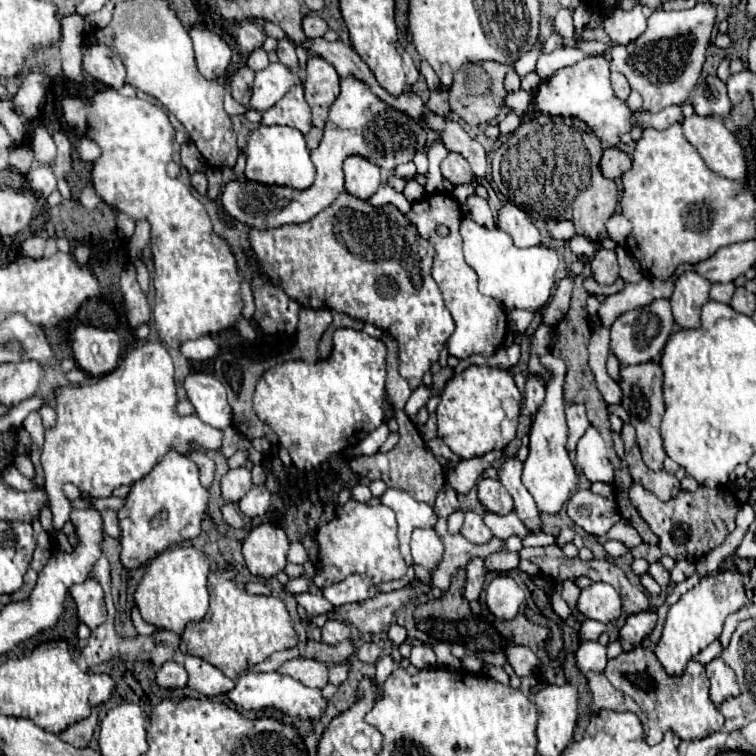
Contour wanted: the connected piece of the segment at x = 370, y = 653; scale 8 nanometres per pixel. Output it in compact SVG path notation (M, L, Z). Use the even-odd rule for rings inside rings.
M367 642L367 644L361 644L361 648L357 650L357 658L365 664L375 664L379 660L379 648L377 644L373 642Z

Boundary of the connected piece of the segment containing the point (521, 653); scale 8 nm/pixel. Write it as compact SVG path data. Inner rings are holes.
M509 644L503 652L507 652L507 662L513 666L517 676L531 676L535 672L537 656L529 648L517 646L517 644Z

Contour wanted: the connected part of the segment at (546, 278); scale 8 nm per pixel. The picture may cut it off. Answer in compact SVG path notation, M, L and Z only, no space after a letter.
M461 218L461 236L463 236L463 252L465 262L477 272L479 276L479 290L495 298L501 308L513 310L523 308L535 312L537 308L545 306L551 298L551 288L555 280L555 270L559 266L557 250L547 248L543 244L531 248L517 248L505 232L485 230L483 226L475 224L471 218Z

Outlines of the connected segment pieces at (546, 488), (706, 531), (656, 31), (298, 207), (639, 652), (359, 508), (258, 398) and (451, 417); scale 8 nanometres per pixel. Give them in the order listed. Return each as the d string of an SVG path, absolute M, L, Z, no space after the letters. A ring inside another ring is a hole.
M543 354L541 364L553 372L551 382L547 384L547 396L539 412L533 416L531 426L531 444L529 444L529 458L523 464L523 484L535 498L541 512L557 514L565 502L571 498L571 494L577 490L579 474L565 450L567 442L567 424L565 424L565 402L563 402L563 376L565 376L565 362L553 354Z
M699 486L695 492L681 490L677 494L677 508L671 500L671 514L665 518L659 518L663 524L663 530L667 530L667 538L659 538L659 550L661 552L639 552L639 546L631 552L635 558L645 558L649 564L657 562L661 556L671 556L673 560L687 558L689 562L697 562L701 556L711 552L713 548L721 546L729 532L735 528L735 516L737 516L737 500L727 488L707 488ZM677 524L677 530L675 530Z
M699 2L691 10L677 10L677 12L675 10L671 10L671 12L659 10L649 16L647 30L635 42L625 44L625 46L613 46L603 56L609 60L611 70L621 72L629 80L631 88L643 96L643 108L649 112L659 112L667 106L683 104L689 98L691 90L695 88L695 84L701 76L701 68L705 62L705 50L709 46L713 24L715 24L715 6L713 4Z
M347 76L341 80L341 94L329 110L323 140L315 150L311 150L311 160L317 168L315 184L309 190L297 192L287 190L285 186L265 186L249 180L235 180L227 184L221 202L231 218L259 230L307 222L335 202L343 192L343 162L349 156L361 156L379 168L393 170L395 166L413 160L415 152L425 150L425 144L427 128L423 128L419 120L385 104L363 80Z
M639 646L631 652L621 652L615 660L609 660L605 676L615 688L633 696L639 706L647 708L645 714L649 718L649 728L645 738L649 744L657 744L667 730L673 730L681 740L697 740L723 728L723 714L709 698L709 678L705 674L705 666L697 661L687 663L683 676L669 678L655 654L649 648Z
M349 500L347 504L343 504L343 514L339 518L323 524L317 530L317 542L319 564L323 572L323 576L315 576L317 588L323 588L327 580L343 580L343 576L349 574L367 574L375 580L375 584L401 580L407 574L407 564L399 552L397 542L395 512L391 512L391 508L383 504L367 506Z
M337 330L333 334L333 350L327 360L303 362L289 360L263 372L255 386L253 410L261 422L265 422L285 446L293 458L293 464L305 470L313 470L327 462L333 454L345 452L367 434L383 424L383 398L385 398L385 348L381 340L375 340L359 330Z
M469 366L447 380L441 402L437 406L439 438L461 460L481 458L491 450L505 448L517 432L521 392L515 386L511 372L491 366Z

